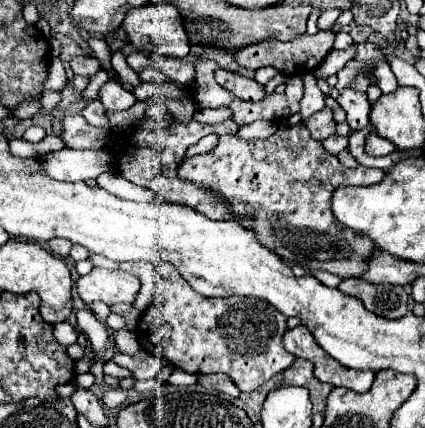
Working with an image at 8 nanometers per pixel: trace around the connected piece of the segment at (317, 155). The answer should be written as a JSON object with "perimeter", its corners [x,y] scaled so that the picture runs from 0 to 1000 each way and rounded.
{"perimeter":[[[701,287],[673,306],[649,306],[631,325],[574,329],[574,325],[560,325],[555,315],[522,315],[499,353],[438,367],[419,386],[419,414],[433,423],[471,428],[508,460],[508,470],[541,474],[546,502],[579,507],[579,512],[560,512],[555,521],[602,544],[612,572],[621,572],[626,582],[645,586],[649,596],[659,596],[682,614],[701,610],[701,614],[729,619],[734,610],[748,610],[767,633],[795,643],[800,652],[814,652],[814,647],[847,647],[861,633],[871,600],[889,586],[889,577],[871,563],[871,554],[847,549],[828,535],[814,535],[791,516],[791,507],[781,502],[776,465],[786,442],[805,432],[894,428],[904,414],[904,400],[866,395],[866,390],[838,390],[838,395],[809,390],[786,362],[762,353],[753,329],[729,320],[715,287]]]}

